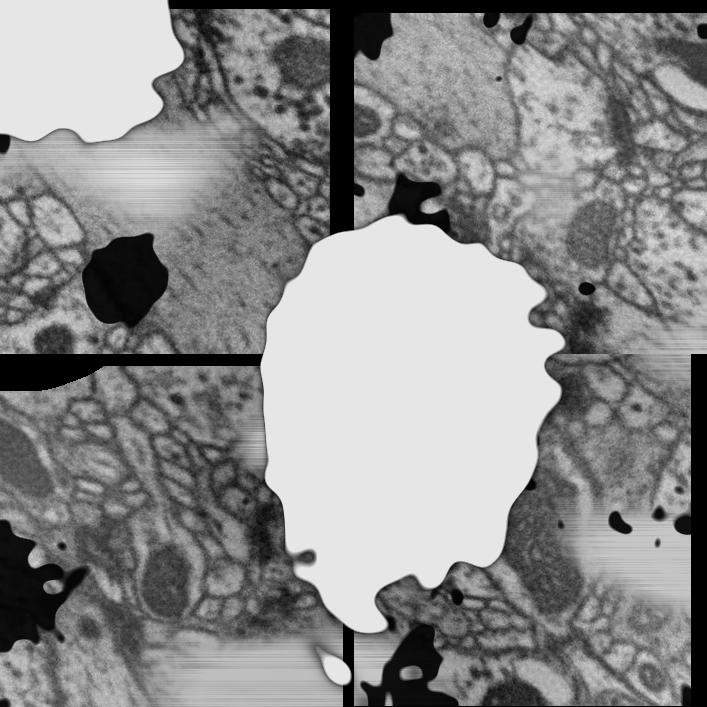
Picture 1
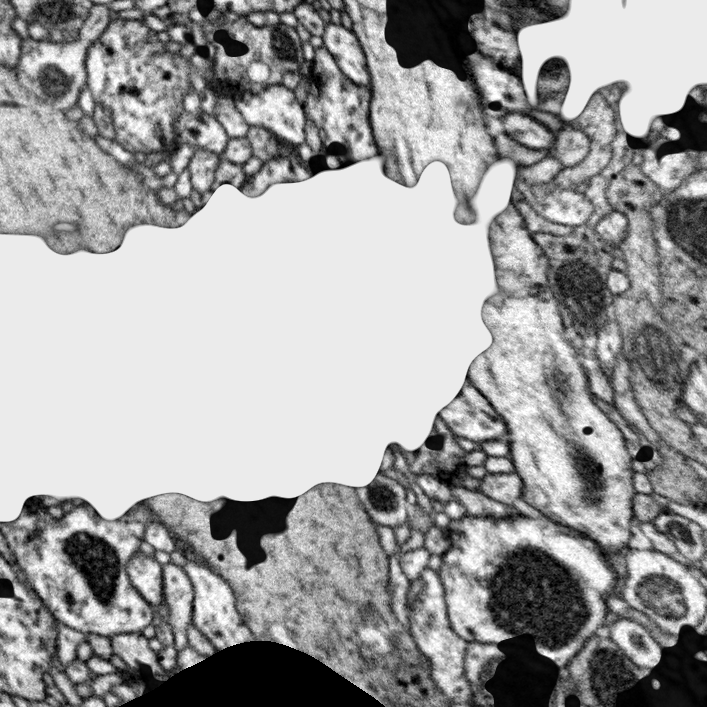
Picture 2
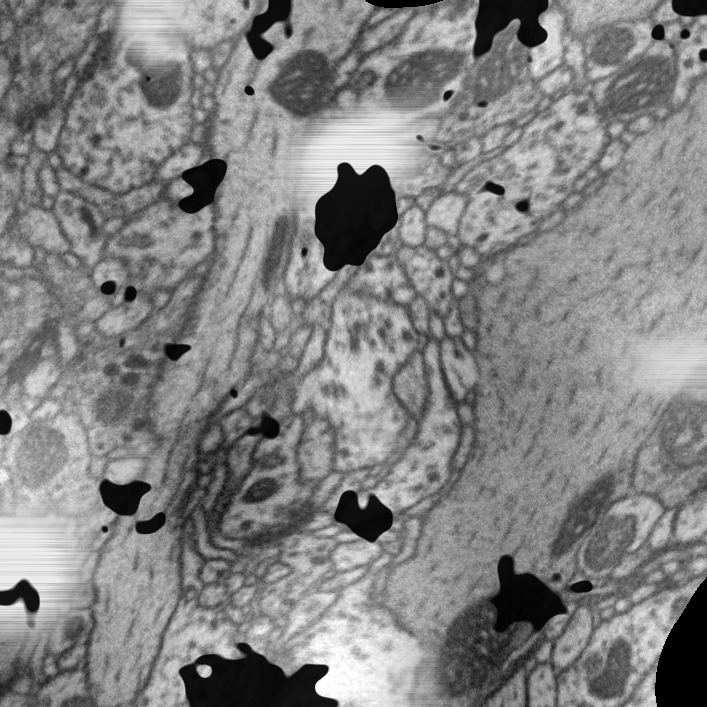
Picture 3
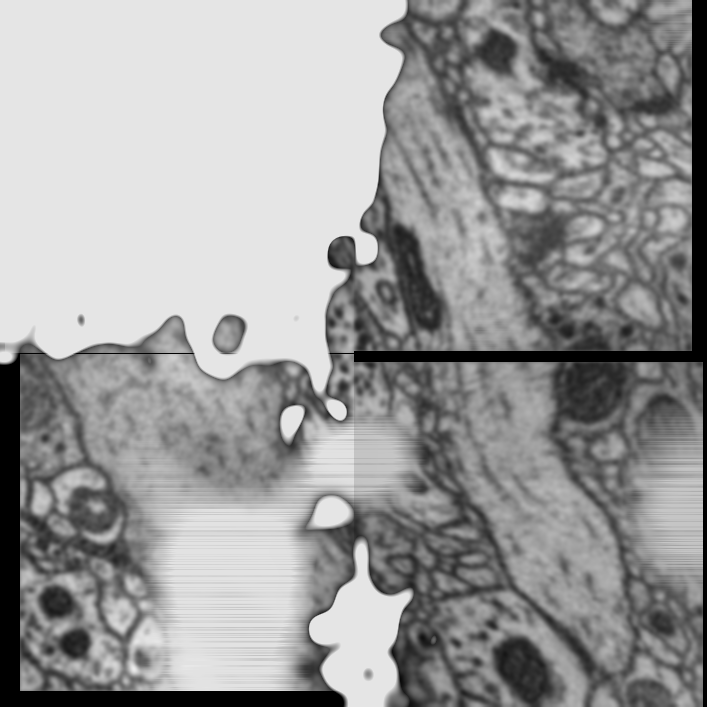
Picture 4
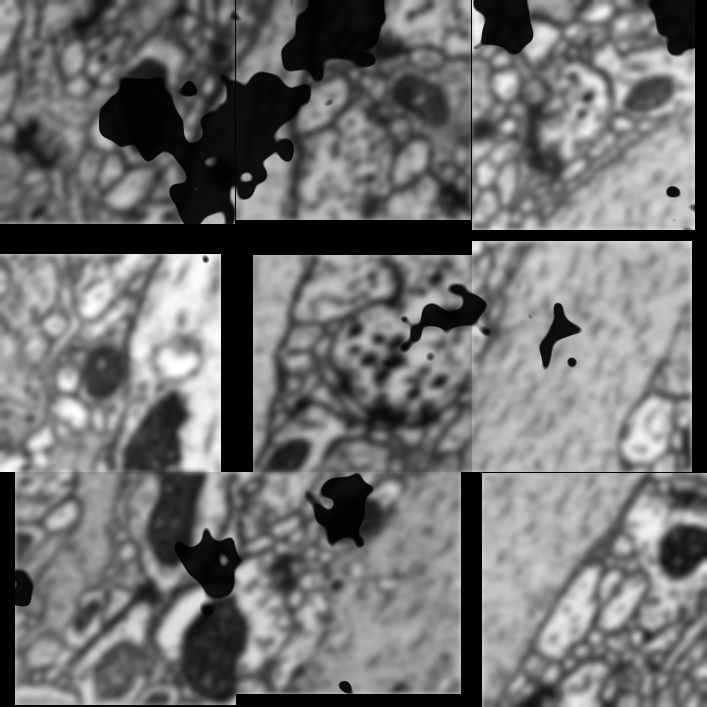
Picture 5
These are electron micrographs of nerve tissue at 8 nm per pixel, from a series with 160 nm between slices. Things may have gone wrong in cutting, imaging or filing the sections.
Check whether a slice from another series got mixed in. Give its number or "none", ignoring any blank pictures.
none

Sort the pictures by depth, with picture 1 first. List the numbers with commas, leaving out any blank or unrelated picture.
1, 5, 2, 4, 3

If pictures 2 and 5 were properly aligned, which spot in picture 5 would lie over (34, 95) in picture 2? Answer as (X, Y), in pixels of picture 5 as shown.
(669, 99)

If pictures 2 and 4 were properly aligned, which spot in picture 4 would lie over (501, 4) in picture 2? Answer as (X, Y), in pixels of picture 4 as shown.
(513, 74)

